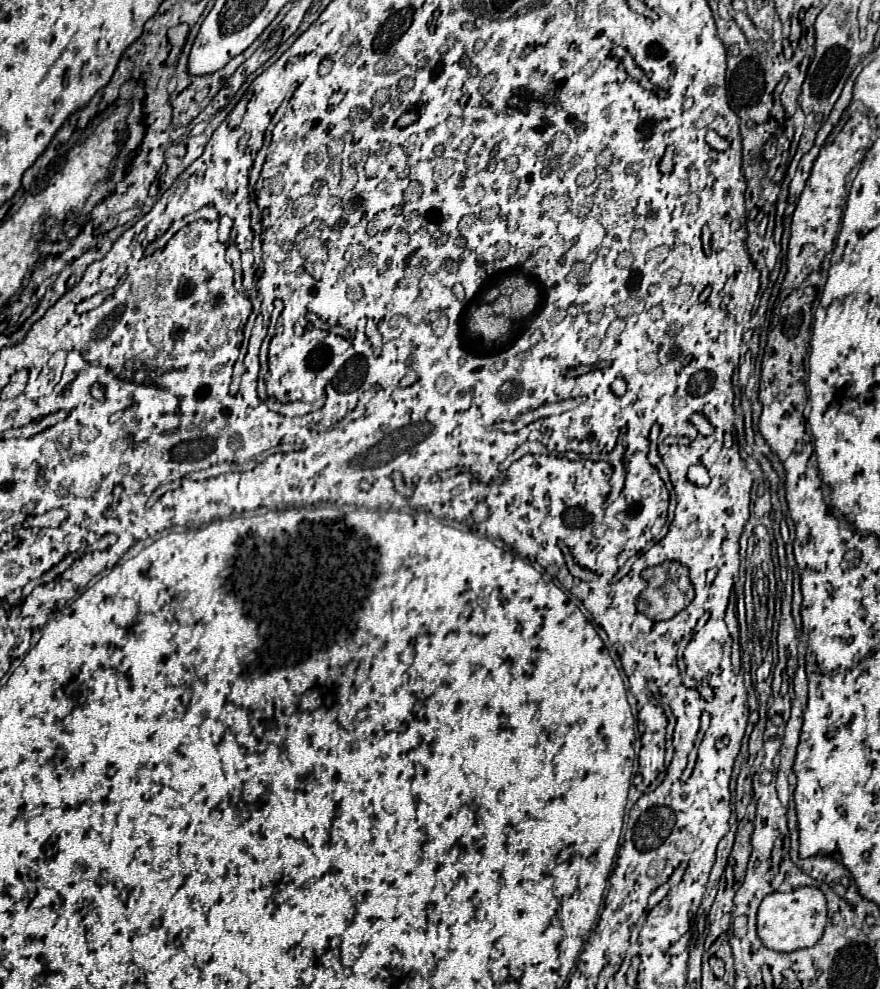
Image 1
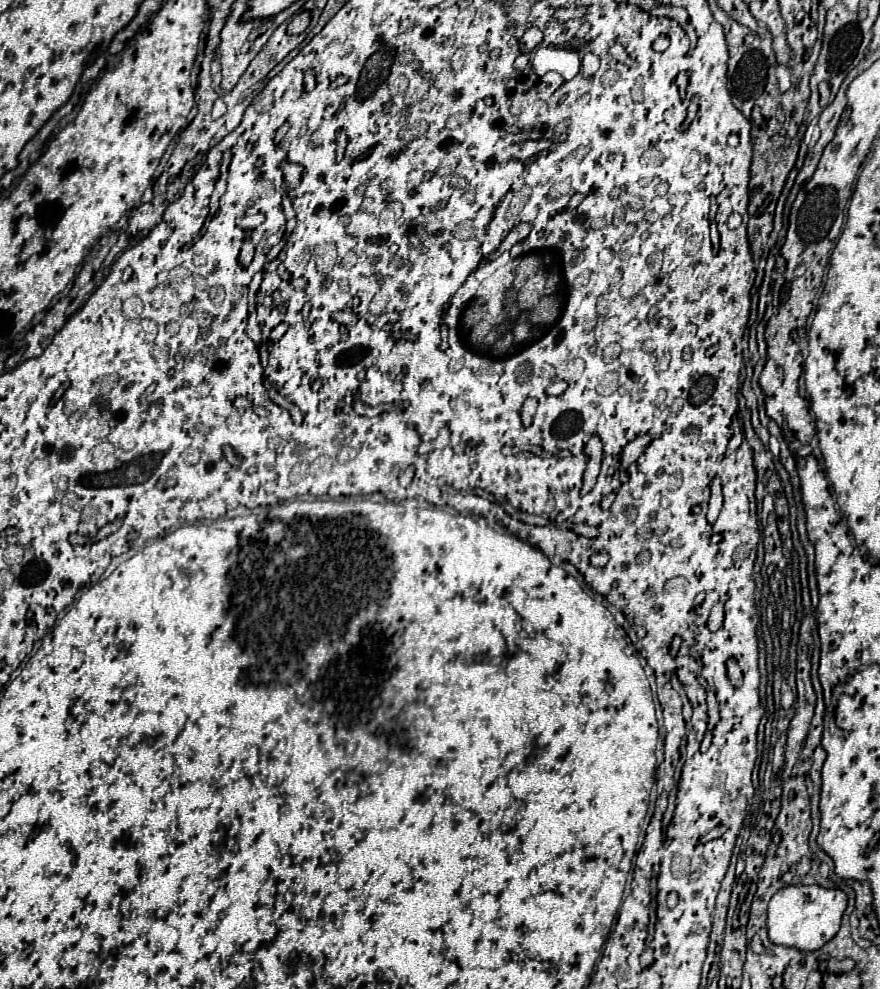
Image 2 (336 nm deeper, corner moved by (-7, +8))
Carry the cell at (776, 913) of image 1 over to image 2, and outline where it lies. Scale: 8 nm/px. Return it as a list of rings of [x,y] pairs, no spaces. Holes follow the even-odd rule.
[[[786,885],[768,903],[768,937],[776,945],[816,951],[838,933],[846,903],[848,897],[840,889],[824,889],[820,885]]]

